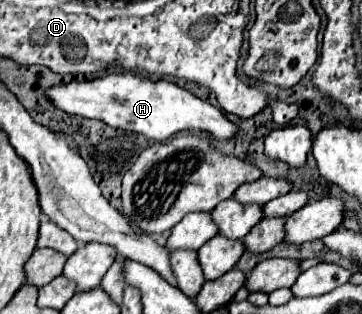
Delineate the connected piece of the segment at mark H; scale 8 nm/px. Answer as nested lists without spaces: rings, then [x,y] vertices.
[[[132,72],[110,74],[90,82],[70,82],[70,84],[54,86],[52,90],[48,90],[48,98],[56,108],[68,114],[96,118],[112,128],[144,134],[152,142],[164,142],[174,134],[188,130],[208,132],[216,142],[232,140],[238,134],[238,126],[230,122],[218,106],[212,106],[210,102],[194,96],[192,92],[172,82],[166,80],[152,82]]]

